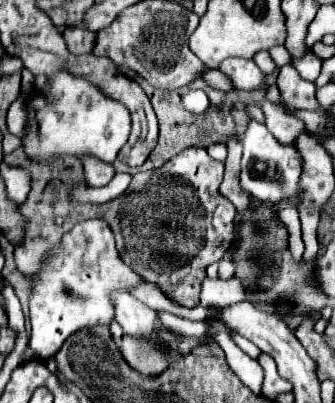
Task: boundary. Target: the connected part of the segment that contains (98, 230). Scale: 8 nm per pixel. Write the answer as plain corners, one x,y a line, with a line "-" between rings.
88,219
78,223
70,233
64,235
62,243
58,243
52,251
52,257
46,259
42,271
38,273
38,281
34,289
30,291
30,349
36,353
38,359
48,359
52,357
64,339
72,333
76,333
82,327
92,327
92,325
110,325
114,319
114,307
110,303
110,293
120,291
126,293
128,287
134,287
138,283
144,283
142,277
138,277
124,261
120,259
116,245
114,245
114,235
112,229
108,227
106,221
102,219

